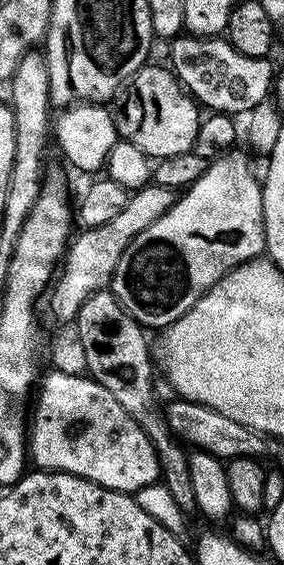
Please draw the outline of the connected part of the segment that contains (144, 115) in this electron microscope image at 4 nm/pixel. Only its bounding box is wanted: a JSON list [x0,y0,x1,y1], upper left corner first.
[111,66,203,161]

